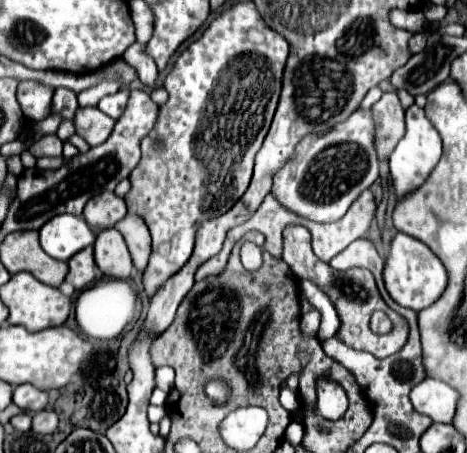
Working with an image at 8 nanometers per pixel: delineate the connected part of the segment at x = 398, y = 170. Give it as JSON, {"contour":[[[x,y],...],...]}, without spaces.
{"contour":[[[411,106],[407,110],[407,132],[395,146],[391,158],[389,158],[389,170],[391,170],[391,184],[395,190],[395,198],[401,200],[409,192],[417,190],[431,174],[431,170],[437,166],[441,158],[441,138],[439,132],[433,128],[433,124],[427,120],[423,108]]]}

